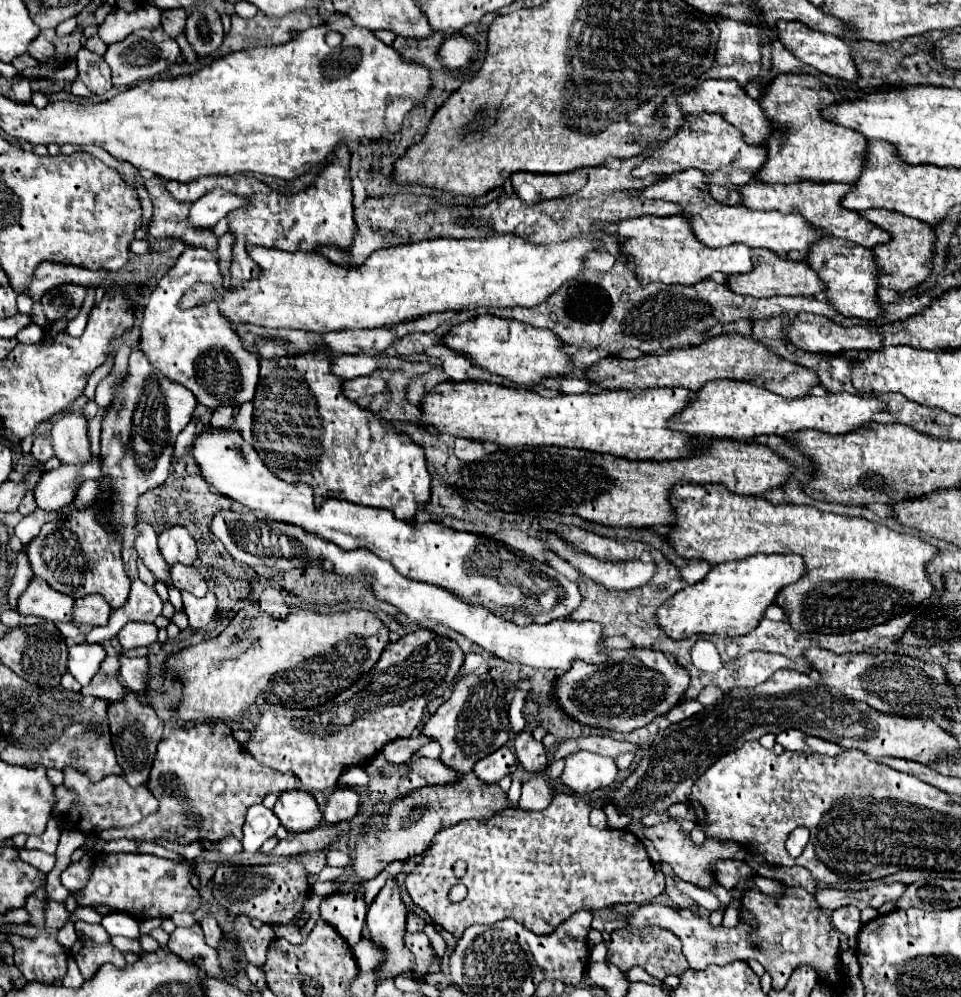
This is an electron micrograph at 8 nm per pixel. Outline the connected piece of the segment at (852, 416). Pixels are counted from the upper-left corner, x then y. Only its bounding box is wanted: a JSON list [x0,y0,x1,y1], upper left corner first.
[668,380,884,442]

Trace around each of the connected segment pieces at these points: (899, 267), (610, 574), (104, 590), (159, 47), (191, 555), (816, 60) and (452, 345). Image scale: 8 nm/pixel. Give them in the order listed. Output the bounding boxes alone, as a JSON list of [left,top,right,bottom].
[[860,210,934,292],[542,532,656,590],[28,502,130,610],[104,30,180,86],[158,526,196,566],[776,22,858,82],[444,314,572,386]]

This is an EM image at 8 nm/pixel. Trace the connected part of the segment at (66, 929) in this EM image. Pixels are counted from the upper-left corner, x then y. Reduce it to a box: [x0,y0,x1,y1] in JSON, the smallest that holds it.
[57,920,78,949]

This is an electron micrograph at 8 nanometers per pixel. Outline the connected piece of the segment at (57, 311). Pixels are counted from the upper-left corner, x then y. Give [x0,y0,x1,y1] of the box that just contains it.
[42,284,86,322]

